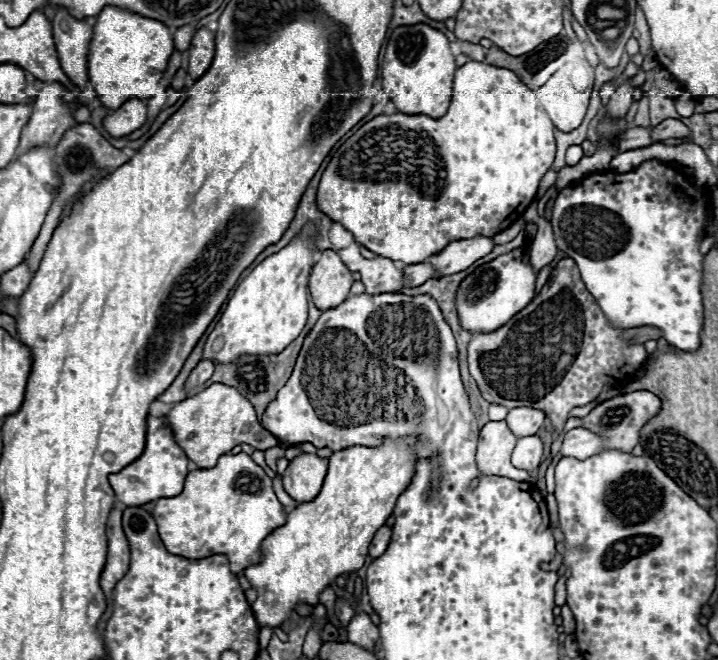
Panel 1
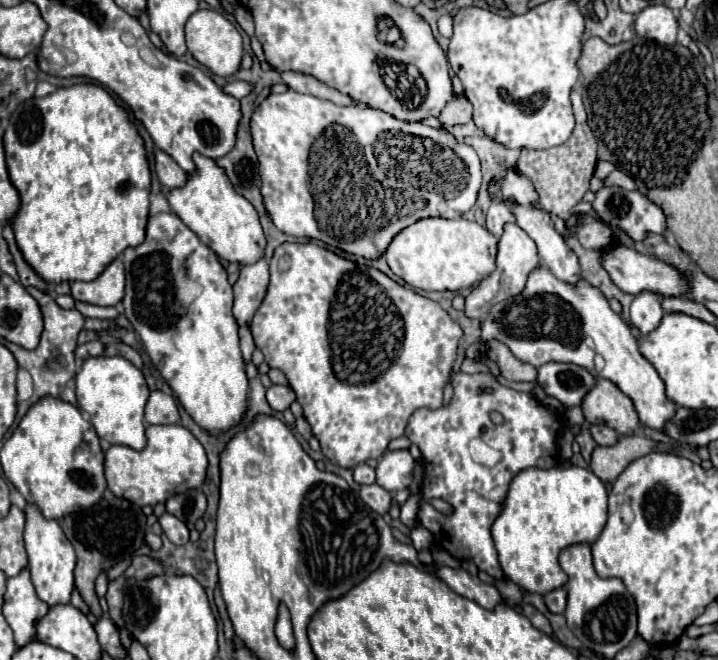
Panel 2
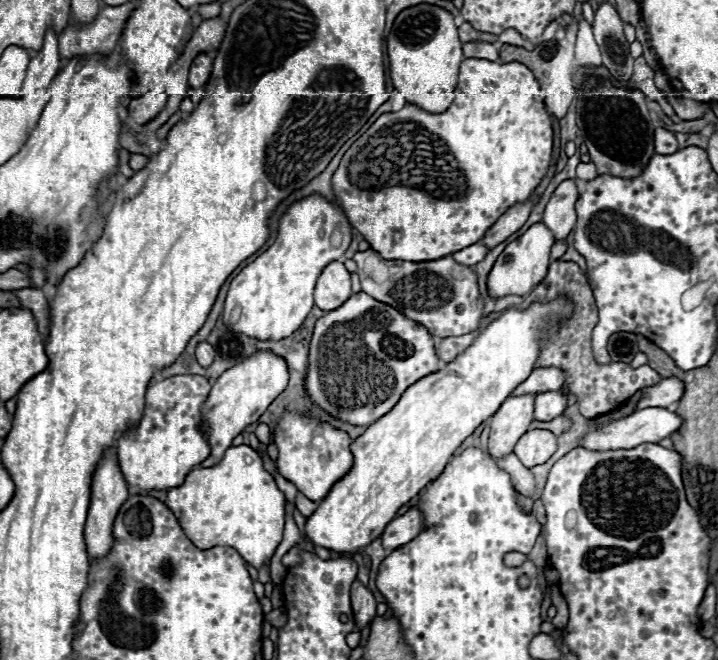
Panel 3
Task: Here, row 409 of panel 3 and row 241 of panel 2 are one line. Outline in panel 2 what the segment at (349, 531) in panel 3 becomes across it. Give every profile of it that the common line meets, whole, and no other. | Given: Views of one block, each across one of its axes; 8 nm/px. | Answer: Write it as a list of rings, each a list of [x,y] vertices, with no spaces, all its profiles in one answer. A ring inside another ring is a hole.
[[[424,218],[402,230],[386,250],[390,270],[406,284],[426,292],[468,290],[496,270],[498,236],[486,226],[464,218]]]

